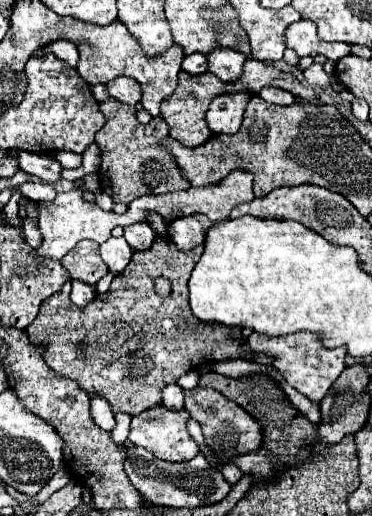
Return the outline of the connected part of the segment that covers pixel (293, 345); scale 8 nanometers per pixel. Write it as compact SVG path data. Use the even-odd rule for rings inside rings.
M301 331L301 333L291 333L285 337L267 337L261 333L251 333L247 339L251 351L255 353L265 353L273 357L275 369L281 371L283 379L295 387L299 393L305 393L311 401L321 401L327 393L327 389L335 383L345 365L347 350L345 346L335 349L328 349L321 343L321 337L317 333Z

